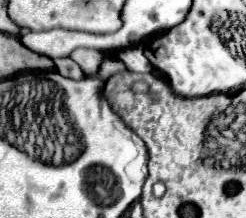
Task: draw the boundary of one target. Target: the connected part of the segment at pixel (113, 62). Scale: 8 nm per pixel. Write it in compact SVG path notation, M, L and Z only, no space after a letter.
M104 57L104 65L102 65L102 73L96 73L96 77L98 79L102 79L102 81L106 81L106 79L110 79L112 75L116 75L116 73L120 73L120 71L124 71L126 67L124 67L124 63L118 59L118 57Z

